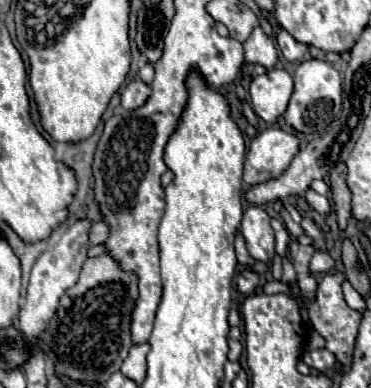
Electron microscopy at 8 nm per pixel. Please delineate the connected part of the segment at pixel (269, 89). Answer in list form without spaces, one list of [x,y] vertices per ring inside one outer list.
[[[272,68],[264,76],[256,76],[250,82],[248,92],[250,92],[254,112],[266,124],[274,124],[286,112],[294,86],[286,70]]]

